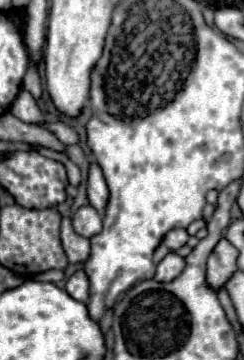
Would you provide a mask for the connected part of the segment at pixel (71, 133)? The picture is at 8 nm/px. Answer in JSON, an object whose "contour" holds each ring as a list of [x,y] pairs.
{"contour":[[[65,122],[45,123],[42,127],[51,131],[65,145],[73,145],[79,142],[77,133]]]}

